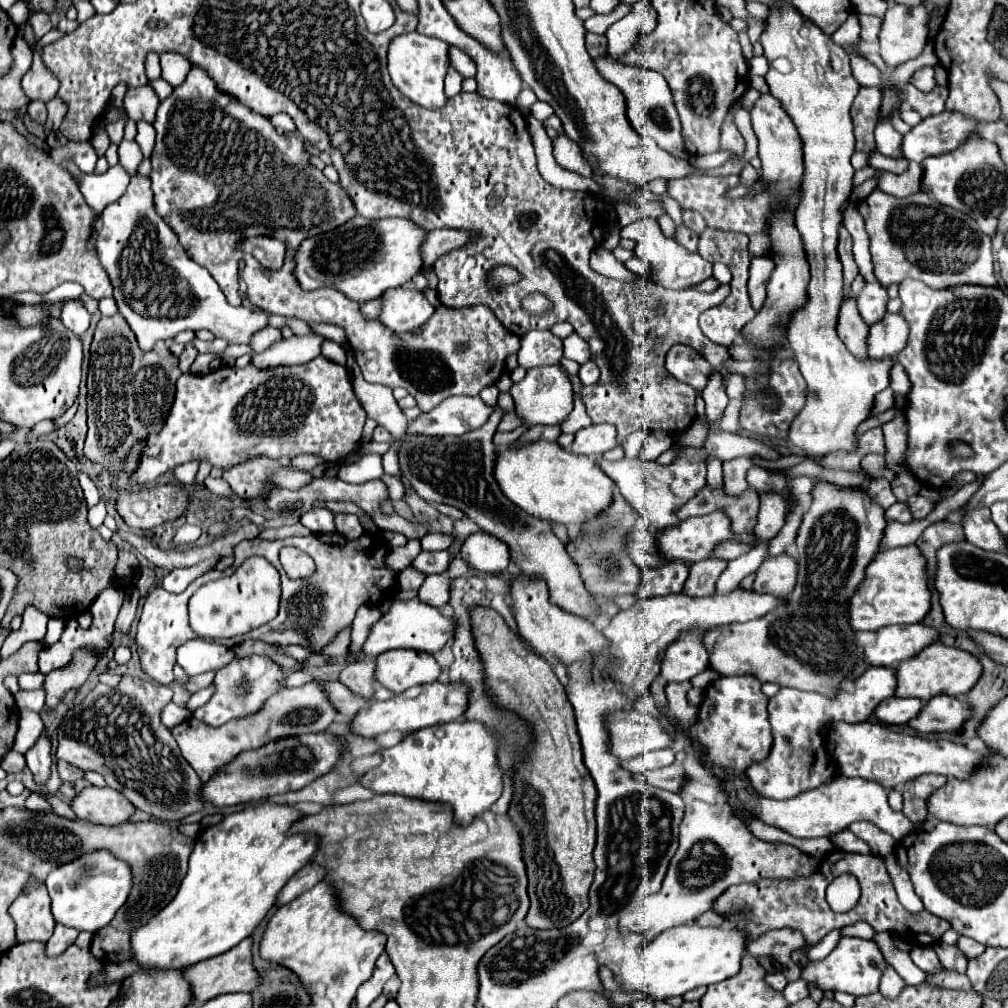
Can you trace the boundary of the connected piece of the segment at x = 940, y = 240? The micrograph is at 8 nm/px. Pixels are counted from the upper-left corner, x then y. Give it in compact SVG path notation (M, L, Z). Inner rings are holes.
M873 190L857 208L865 218L871 238L873 272L881 286L899 284L907 278L921 280L931 288L949 288L955 284L997 286L991 238L981 232L971 216L939 204L927 192L895 198Z

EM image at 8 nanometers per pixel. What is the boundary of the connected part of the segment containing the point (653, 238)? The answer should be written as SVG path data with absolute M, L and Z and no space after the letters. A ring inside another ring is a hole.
M641 218L621 230L621 238L633 238L637 246L637 256L651 266L651 278L655 284L669 288L669 290L687 290L691 286L697 286L699 282L711 278L711 262L703 260L699 254L685 252L673 238L665 238L659 230L657 220L653 218Z

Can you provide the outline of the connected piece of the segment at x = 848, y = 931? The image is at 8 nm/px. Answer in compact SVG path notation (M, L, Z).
M855 922L855 924L843 928L843 936L857 936L857 938L871 940L873 934L875 934L875 930L871 930L871 926L867 922Z

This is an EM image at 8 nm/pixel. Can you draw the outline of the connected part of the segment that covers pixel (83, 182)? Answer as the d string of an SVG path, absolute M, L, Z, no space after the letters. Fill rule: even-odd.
M65 160L63 166L77 178L79 190L85 194L85 202L95 208L95 212L101 212L115 198L121 198L129 186L129 176L121 164L109 168L101 176L89 176L81 172L73 160Z

